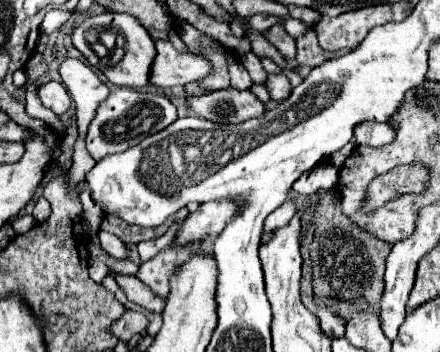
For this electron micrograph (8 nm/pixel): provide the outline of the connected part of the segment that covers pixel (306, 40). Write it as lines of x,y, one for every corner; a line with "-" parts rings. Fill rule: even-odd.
312,28
304,36
300,36
296,40
296,46
298,46
298,54
296,54
298,64
308,64
310,68
316,68
318,64
322,64
322,62
326,62
326,60
330,60
334,56
340,57
347,54
347,50
345,49
338,50
338,52
326,52
326,50
322,50

